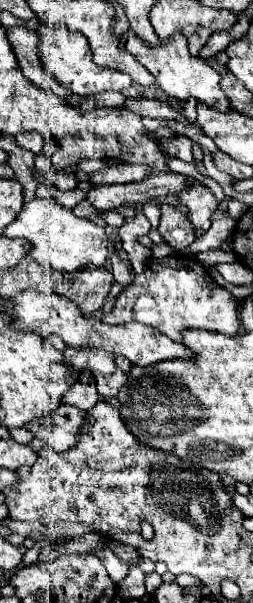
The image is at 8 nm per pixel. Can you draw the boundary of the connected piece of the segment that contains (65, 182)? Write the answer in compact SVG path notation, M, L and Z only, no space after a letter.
M60 172L58 174L58 190L66 192L66 190L74 190L76 188L76 178L70 172Z

